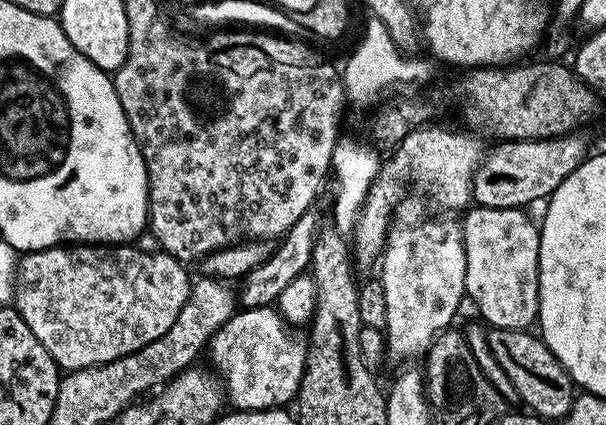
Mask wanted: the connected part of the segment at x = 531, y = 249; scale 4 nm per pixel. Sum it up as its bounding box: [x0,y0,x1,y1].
[460,205,540,331]

